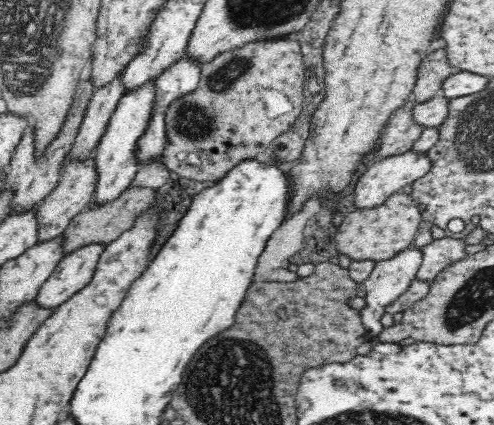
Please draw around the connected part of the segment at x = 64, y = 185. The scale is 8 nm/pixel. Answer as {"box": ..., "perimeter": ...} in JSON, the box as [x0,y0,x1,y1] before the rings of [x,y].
{"box":[36,154,98,240],"perimeter":[[[90,154],[90,157],[84,157],[80,159],[70,159],[67,161],[67,165],[61,174],[61,180],[58,182],[58,186],[54,187],[46,198],[43,198],[42,202],[37,206],[36,217],[38,217],[38,234],[39,240],[48,240],[53,236],[63,234],[67,226],[72,222],[72,219],[82,210],[85,206],[92,202],[94,198],[96,184],[98,184],[96,160],[94,160],[94,154]]]}

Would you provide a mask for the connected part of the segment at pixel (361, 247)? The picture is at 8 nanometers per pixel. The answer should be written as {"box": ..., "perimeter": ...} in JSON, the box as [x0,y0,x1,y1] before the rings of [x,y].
{"box":[334,192,422,262],"perimeter":[[[396,192],[382,206],[372,210],[354,210],[343,218],[334,239],[334,251],[350,258],[351,262],[380,262],[390,260],[398,252],[412,245],[417,236],[422,218],[419,208],[410,195]]]}

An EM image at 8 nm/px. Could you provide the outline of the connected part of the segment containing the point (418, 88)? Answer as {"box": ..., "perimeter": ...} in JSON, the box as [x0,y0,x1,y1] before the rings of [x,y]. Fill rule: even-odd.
{"box":[413,50,452,104],"perimeter":[[[438,50],[430,56],[426,56],[416,69],[413,93],[416,104],[424,104],[432,100],[440,90],[446,78],[452,76],[452,68],[448,66],[446,52]]]}

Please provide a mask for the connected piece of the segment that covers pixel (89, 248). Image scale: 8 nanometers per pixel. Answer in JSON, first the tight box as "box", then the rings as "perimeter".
{"box":[35,241,108,307],"perimeter":[[[94,241],[63,255],[58,266],[41,285],[35,298],[38,305],[44,307],[60,306],[76,292],[86,288],[96,274],[98,262],[100,262],[106,246],[108,243]]]}

